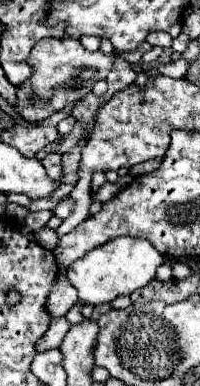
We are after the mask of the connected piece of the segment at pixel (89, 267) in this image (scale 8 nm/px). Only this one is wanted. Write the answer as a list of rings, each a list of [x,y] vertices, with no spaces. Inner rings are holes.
[[[117,237],[77,259],[69,269],[69,281],[77,289],[79,299],[89,305],[111,303],[119,295],[131,295],[135,289],[145,287],[153,277],[155,269],[163,263],[163,255],[147,241],[133,237]]]

